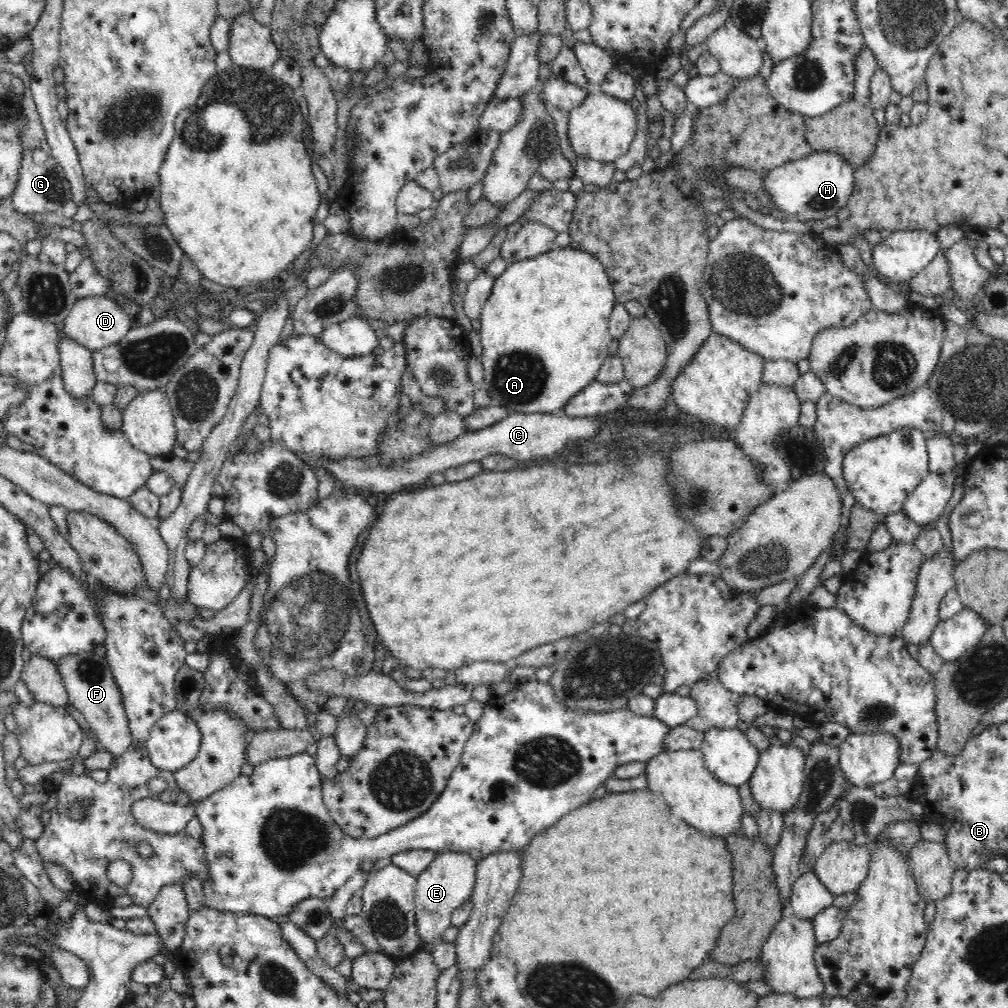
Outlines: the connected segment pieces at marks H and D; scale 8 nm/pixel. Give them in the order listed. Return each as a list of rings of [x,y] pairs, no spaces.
[[[818,152],[774,168],[762,178],[764,190],[776,205],[778,215],[801,221],[815,221],[834,216],[847,206],[855,183],[855,170],[846,158],[835,152]]]
[[[94,295],[79,298],[63,324],[62,332],[94,352],[96,349],[120,342],[136,321],[132,321],[130,314],[126,314],[125,304],[112,295]]]

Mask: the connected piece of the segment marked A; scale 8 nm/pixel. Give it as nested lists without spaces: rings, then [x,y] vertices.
[[[555,247],[544,254],[538,254],[537,257],[508,265],[508,268],[500,276],[495,277],[491,295],[488,297],[488,302],[484,304],[479,317],[481,322],[479,334],[483,346],[481,362],[483,363],[484,381],[488,385],[492,402],[508,408],[510,412],[562,414],[563,406],[576,393],[595,380],[604,359],[609,356],[608,344],[613,339],[609,333],[609,318],[616,304],[618,304],[618,300],[616,300],[612,283],[604,267],[596,257],[584,250],[576,250],[572,247]]]

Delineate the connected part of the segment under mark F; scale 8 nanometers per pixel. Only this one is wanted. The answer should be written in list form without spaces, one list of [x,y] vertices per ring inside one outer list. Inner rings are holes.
[[[83,652],[76,656],[62,657],[55,662],[55,665],[64,681],[68,703],[85,716],[86,722],[98,738],[100,750],[111,752],[115,758],[124,754],[134,745],[134,740],[129,731],[120,689],[105,657],[98,656],[95,652]]]

